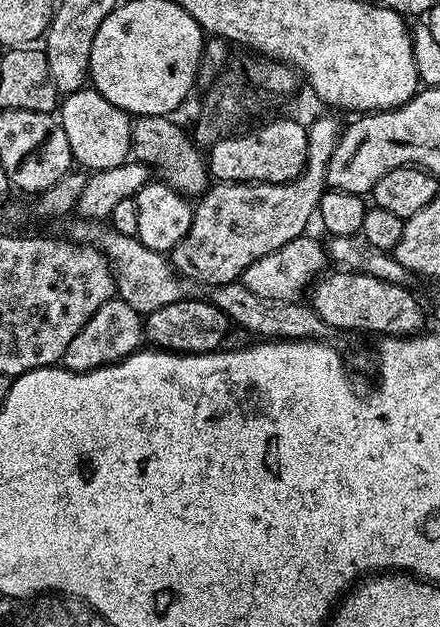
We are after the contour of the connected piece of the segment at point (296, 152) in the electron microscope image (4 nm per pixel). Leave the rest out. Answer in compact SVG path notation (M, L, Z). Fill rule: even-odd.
M271 120L240 136L224 135L206 153L207 171L224 184L289 184L307 164L307 128L295 120Z

